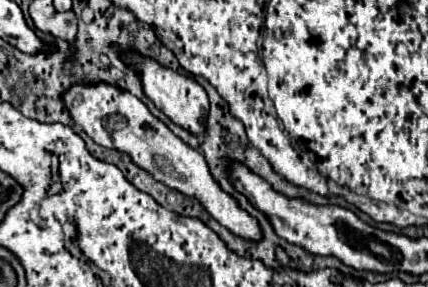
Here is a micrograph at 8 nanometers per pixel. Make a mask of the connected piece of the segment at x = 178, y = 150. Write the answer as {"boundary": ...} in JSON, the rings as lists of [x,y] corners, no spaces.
{"boundary":[[[97,82],[97,84],[73,84],[63,94],[63,102],[73,122],[81,130],[85,130],[85,134],[93,138],[99,146],[115,148],[119,152],[129,154],[133,162],[145,168],[155,180],[161,180],[163,184],[183,192],[185,196],[197,198],[207,208],[207,212],[233,234],[245,236],[247,240],[257,240],[257,236],[261,236],[257,220],[253,220],[253,216],[241,210],[239,204],[229,194],[225,194],[213,180],[203,154],[187,146],[181,138],[177,138],[159,118],[155,118],[149,112],[149,108],[137,96],[115,84]]]}

